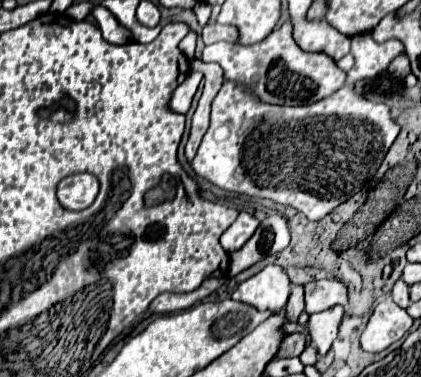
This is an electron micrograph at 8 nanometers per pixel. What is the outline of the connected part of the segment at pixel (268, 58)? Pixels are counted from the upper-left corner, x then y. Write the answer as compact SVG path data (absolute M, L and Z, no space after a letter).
M286 19L282 27L274 29L266 39L254 45L230 45L212 43L202 51L204 61L216 61L224 69L226 81L248 85L250 93L264 103L274 105L300 105L318 101L346 83L346 73L326 53L308 53L300 49L292 35L292 19Z

